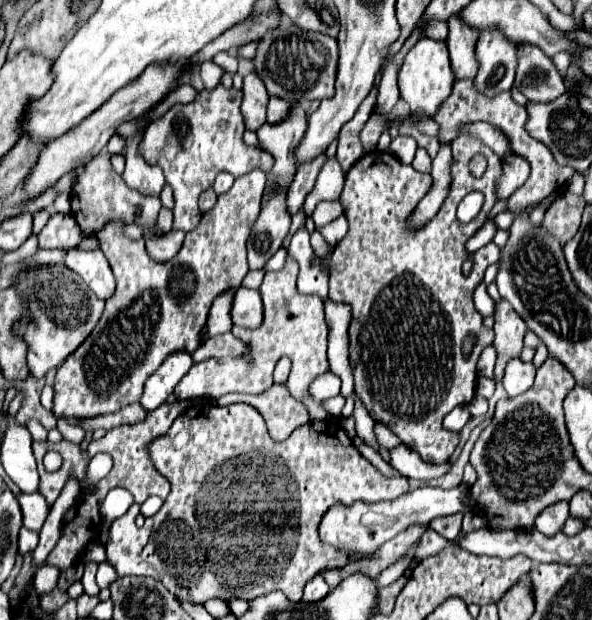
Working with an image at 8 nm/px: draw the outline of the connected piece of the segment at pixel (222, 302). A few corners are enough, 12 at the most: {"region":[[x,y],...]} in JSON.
{"region":[[232,296],[214,300],[206,328],[232,328]]}

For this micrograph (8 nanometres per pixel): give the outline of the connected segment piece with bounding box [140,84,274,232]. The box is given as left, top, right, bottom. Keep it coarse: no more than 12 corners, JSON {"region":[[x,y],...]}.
{"region":[[218,84],[154,120],[140,144],[174,196],[173,230],[200,223],[220,172],[270,172],[242,142],[242,92]]}

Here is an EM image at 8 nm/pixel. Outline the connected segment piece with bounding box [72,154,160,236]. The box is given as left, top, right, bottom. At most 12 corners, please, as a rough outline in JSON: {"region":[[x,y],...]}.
{"region":[[94,156],[72,186],[86,234],[120,220],[154,230],[160,198],[140,194]]}

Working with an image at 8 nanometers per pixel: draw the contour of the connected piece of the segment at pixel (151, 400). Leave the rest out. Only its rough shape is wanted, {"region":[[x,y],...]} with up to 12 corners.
{"region":[[188,352],[170,354],[146,380],[138,400],[146,412],[174,392],[194,362]]}

